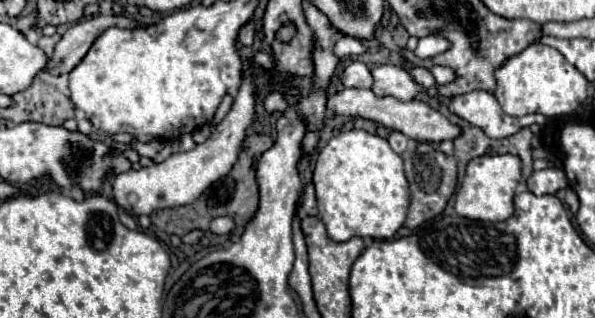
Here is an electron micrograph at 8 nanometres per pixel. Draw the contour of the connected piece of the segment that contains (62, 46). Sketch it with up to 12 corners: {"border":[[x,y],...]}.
{"border":[[95,16],[73,24],[47,64],[69,74],[111,26],[135,28],[125,16]]}

